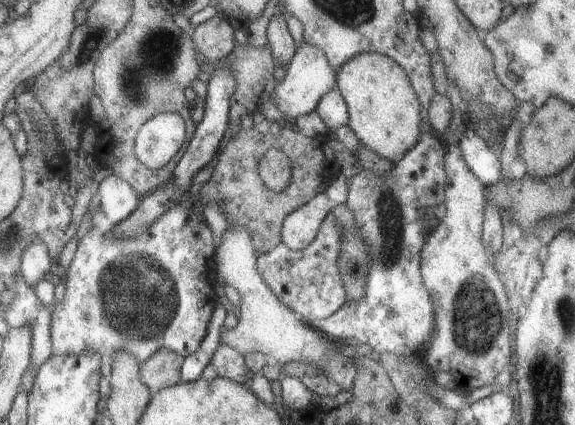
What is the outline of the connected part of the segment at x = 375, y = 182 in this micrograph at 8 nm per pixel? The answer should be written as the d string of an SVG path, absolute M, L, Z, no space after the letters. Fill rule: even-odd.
M425 131L411 151L407 151L385 175L363 168L348 180L344 202L355 221L357 231L367 245L369 273L365 297L346 301L335 313L311 323L313 329L329 339L338 338L356 344L366 343L374 356L389 352L399 357L423 357L423 343L433 333L433 305L420 276L419 253L427 234L419 215L445 199L446 143L440 135Z

